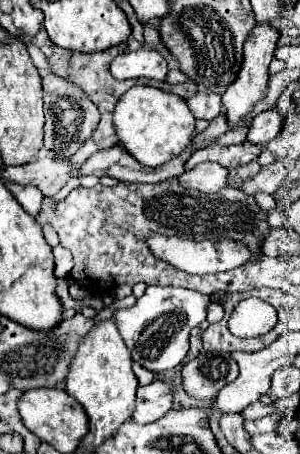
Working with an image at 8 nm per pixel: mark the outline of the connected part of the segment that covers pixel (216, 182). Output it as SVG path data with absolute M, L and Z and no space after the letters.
M199 163L191 171L179 175L179 183L197 189L201 193L217 193L219 189L227 187L229 171L219 163Z

